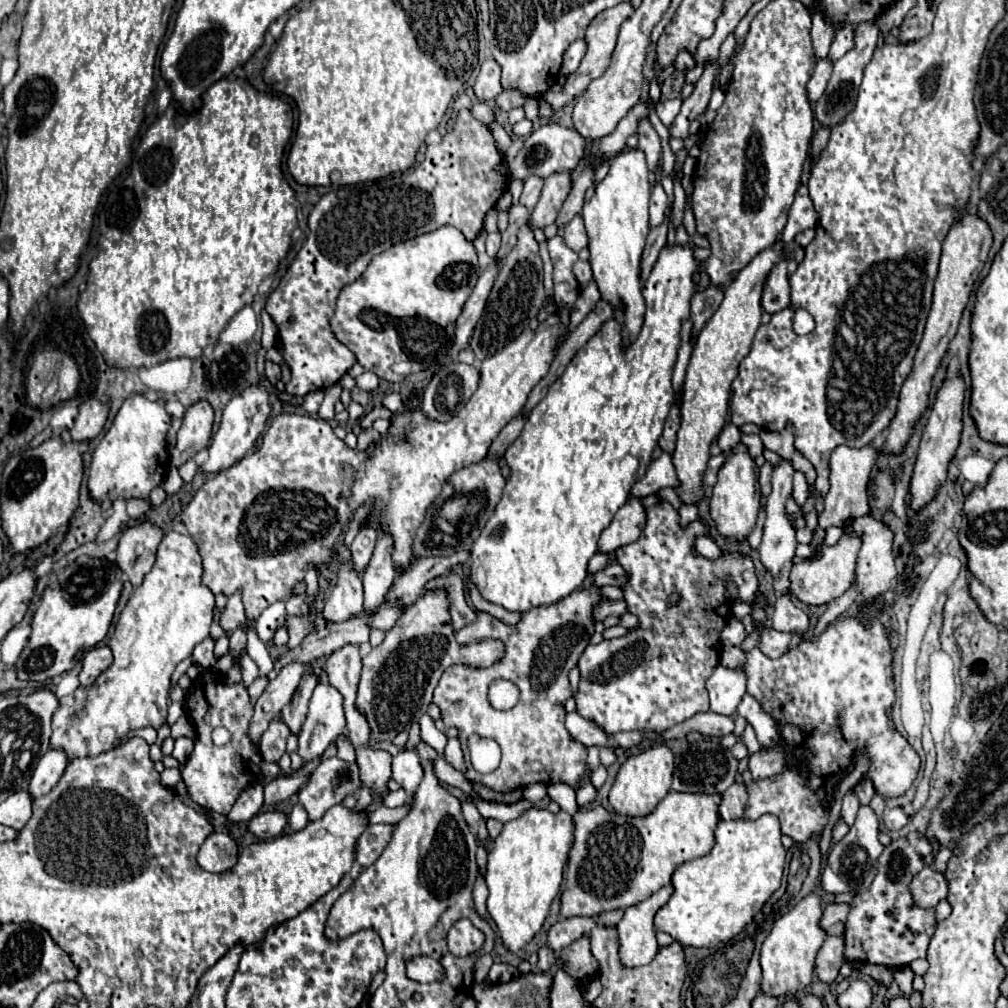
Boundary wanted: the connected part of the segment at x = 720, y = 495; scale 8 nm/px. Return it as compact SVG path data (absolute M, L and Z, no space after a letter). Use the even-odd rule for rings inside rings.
M739 445L737 449L733 449L733 453L727 455L727 461L717 475L717 485L713 487L709 505L711 505L711 519L715 521L717 531L725 539L729 541L749 539L757 523L757 515L761 507L761 493L759 493L759 483L757 483L757 465L749 457L745 445Z

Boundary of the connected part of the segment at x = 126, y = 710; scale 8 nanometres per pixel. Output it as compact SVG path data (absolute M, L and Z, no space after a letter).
M169 531L157 549L157 561L153 569L145 575L143 583L133 589L133 595L125 605L125 609L121 611L121 617L115 625L115 633L109 641L109 647L115 657L111 667L103 671L91 687L87 689L79 687L73 693L73 707L69 707L67 711L57 709L57 713L53 715L51 747L63 749L69 755L69 759L85 755L93 757L113 749L129 729L141 729L141 727L159 729L165 723L171 675L177 663L189 657L193 653L193 647L209 635L209 627L213 623L215 595L209 587L201 585L201 575L203 575L203 559L199 555L199 549L195 547L195 541L191 541L187 533Z

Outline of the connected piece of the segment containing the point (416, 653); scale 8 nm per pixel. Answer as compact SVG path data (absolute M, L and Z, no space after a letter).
M445 587L425 591L421 599L405 609L395 627L385 633L383 643L363 657L355 707L369 723L373 747L383 741L391 741L401 731L409 731L411 723L423 717L431 705L433 689L447 667L463 663L471 669L483 669L503 659L505 643L499 639L484 639L470 645L457 643L451 627L449 607L451 601Z

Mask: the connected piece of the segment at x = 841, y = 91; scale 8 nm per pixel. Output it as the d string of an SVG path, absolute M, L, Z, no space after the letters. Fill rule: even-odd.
M861 23L861 25L855 29L855 47L853 47L851 51L847 51L847 53L833 65L833 73L831 73L831 79L829 79L829 83L827 83L827 89L825 89L825 93L821 95L821 99L815 103L813 115L815 115L815 119L817 119L817 123L819 123L821 127L827 127L827 129L837 127L837 125L843 123L843 119L855 109L855 99L857 99L857 93L859 93L863 69L865 69L865 65L871 61L871 55L873 55L875 45L877 45L877 39L879 39L877 23Z

